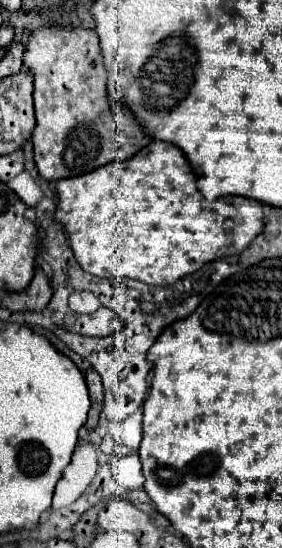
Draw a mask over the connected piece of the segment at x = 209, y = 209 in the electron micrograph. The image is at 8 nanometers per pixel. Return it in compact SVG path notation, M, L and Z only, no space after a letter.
M152 141L150 145L146 145L142 151L138 151L134 157L130 157L126 161L113 161L104 165L104 167L98 167L98 169L86 173L86 175L60 179L56 183L56 193L58 193L56 219L66 225L70 247L72 247L72 251L74 251L74 255L76 255L76 259L82 265L84 271L88 271L96 277L120 277L120 279L130 277L130 279L144 281L148 285L172 285L178 279L182 279L184 275L194 273L196 269L200 269L204 263L208 263L212 259L218 259L218 255L220 257L230 257L230 255L236 255L236 253L244 251L248 247L248 243L254 237L258 237L264 229L264 207L262 207L260 201L246 199L246 197L222 197L218 201L206 201L202 197L202 193L198 191L196 181L198 179L196 179L192 167L190 167L190 161L186 159L186 155L182 155L180 147L176 147L174 143L168 143L168 141Z

